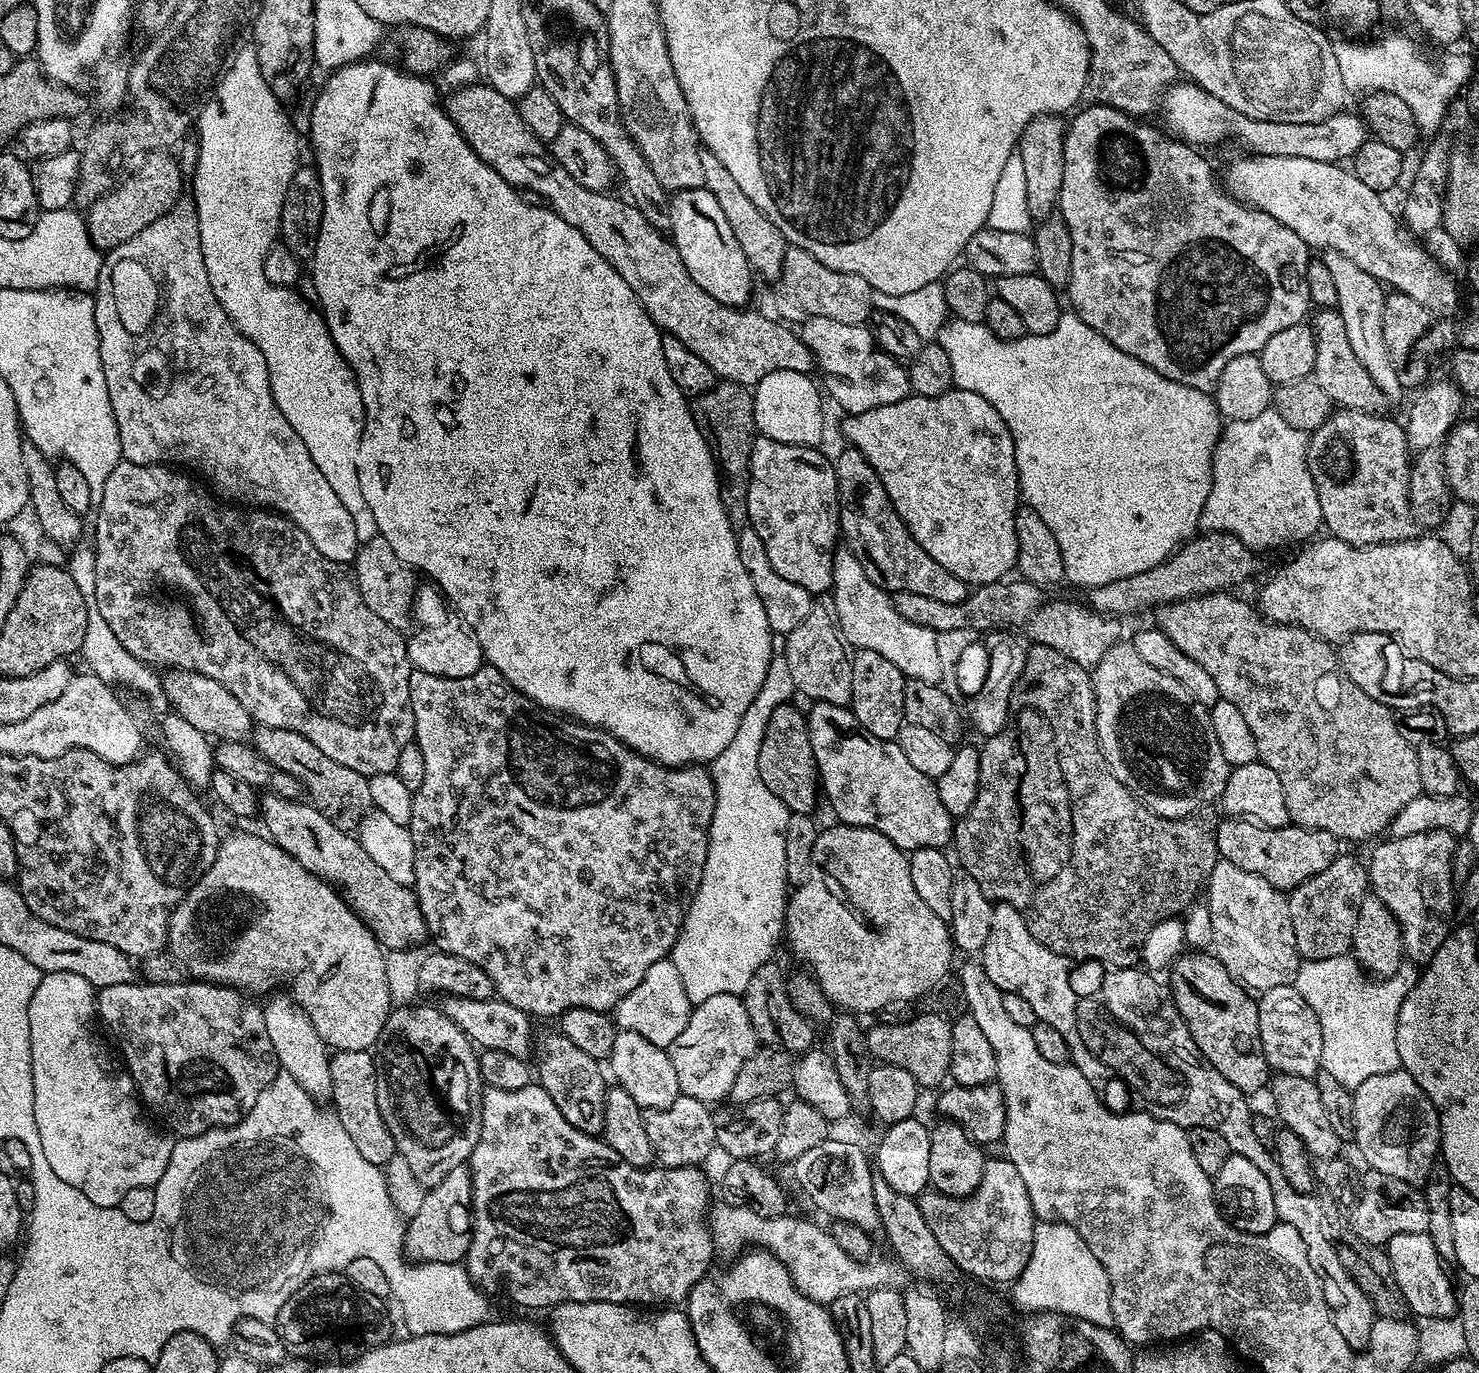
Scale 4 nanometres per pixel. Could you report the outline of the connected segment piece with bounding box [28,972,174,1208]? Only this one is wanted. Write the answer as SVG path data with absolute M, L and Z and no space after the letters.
M45 972L38 982L38 990L34 991L34 998L30 998L30 1058L32 1059L32 1081L34 1082L34 1122L38 1122L38 1135L42 1138L42 1151L46 1154L46 1162L50 1162L50 1170L62 1178L74 1190L86 1194L92 1204L97 1204L103 1208L117 1207L123 1196L138 1186L155 1188L157 1182L166 1174L166 1166L170 1162L170 1154L174 1143L171 1135L163 1136L150 1121L144 1117L146 1113L145 1105L142 1103L137 1091L136 1084L132 1080L132 1075L118 1063L117 1057L108 1053L106 1045L100 1041L100 1036L96 1033L98 1029L98 1017L96 1015L96 993L97 989L92 987L82 974L66 974L65 972Z

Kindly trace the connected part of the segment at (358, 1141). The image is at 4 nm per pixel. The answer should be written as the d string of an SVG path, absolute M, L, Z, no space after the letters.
M362 1050L333 1051L330 1056L330 1082L331 1107L342 1122L346 1134L350 1134L354 1146L358 1146L358 1154L371 1164L387 1164L391 1156L397 1155L397 1151L394 1138L390 1138L390 1130L386 1130L386 1122L382 1122L382 1110L378 1110L375 1055Z

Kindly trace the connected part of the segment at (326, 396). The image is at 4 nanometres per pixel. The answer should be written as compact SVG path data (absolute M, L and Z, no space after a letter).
M245 46L240 49L239 54L232 60L231 68L220 77L220 82L212 94L212 99L200 111L194 125L194 132L198 137L198 158L196 159L196 174L191 177L190 184L192 184L193 190L191 189L191 191L194 193L196 201L196 213L198 214L198 226L202 238L202 254L206 262L206 274L210 274L210 286L214 286L214 294L218 298L218 302L222 302L226 314L236 323L238 330L242 334L246 334L246 338L250 338L250 342L254 342L254 346L258 346L258 350L262 350L262 358L266 358L266 370L270 370L270 390L274 394L274 402L278 406L278 410L282 410L282 418L286 418L286 422L290 422L290 426L294 426L298 438L302 438L302 442L306 442L306 450L310 450L310 458L314 458L314 466L318 466L318 470L322 470L326 482L330 482L334 494L338 494L342 506L346 506L350 518L354 518L354 534L359 538L361 544L365 544L370 542L370 538L374 538L378 533L374 522L374 513L371 512L370 506L366 506L366 498L362 494L362 485L358 482L356 459L358 458L358 442L362 438L362 430L364 429L364 407L362 406L362 394L358 390L356 375L342 358L342 354L330 334L323 315L313 305L312 309L296 293L297 289L295 287L283 288L277 284L272 284L264 273L266 243L264 244L264 224L260 221L260 204L269 204L272 210L279 209L286 198L286 190L290 190L290 182L294 178L296 169L301 167L302 164L302 160L300 160L300 136L292 129L292 120L284 113L284 108L276 101L275 95L277 96L277 93L270 81L260 72L260 67L256 61L255 47Z

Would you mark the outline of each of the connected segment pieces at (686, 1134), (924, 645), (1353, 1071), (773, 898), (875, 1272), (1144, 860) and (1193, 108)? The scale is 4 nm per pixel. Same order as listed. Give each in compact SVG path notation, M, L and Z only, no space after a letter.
M681 1095L671 1106L662 1110L643 1109L646 1122L646 1135L650 1138L650 1146L654 1146L655 1163L665 1168L694 1168L703 1165L704 1159L716 1148L716 1117L713 1109L698 1098Z
M846 546L836 549L832 558L832 586L830 598L838 610L838 622L844 639L856 650L874 650L882 658L894 662L898 670L909 680L921 680L931 684L943 681L942 662L938 659L936 633L926 626L908 622L898 614L893 597L880 588L862 570L862 562Z
M1350 954L1301 961L1292 984L1317 1015L1318 1026L1321 1027L1321 1071L1333 1075L1349 1090L1355 1090L1368 1078L1390 1073L1400 1067L1398 1011L1418 980L1419 971L1413 965L1403 964L1394 974L1377 982Z
M773 651L770 670L766 670L766 678L762 681L762 690L758 690L754 702L750 702L730 746L726 746L726 750L722 750L722 754L718 754L718 758L710 764L716 787L716 805L708 831L706 866L700 888L684 916L684 927L680 929L670 953L670 959L678 968L682 985L694 1006L706 1002L706 998L714 998L714 994L743 994L758 966L769 963L775 957L772 955L776 947L782 944L784 909L788 907L790 895L784 841L790 813L782 798L775 796L766 782L762 782L762 774L758 774L758 750L762 750L762 734L766 734L766 726L770 726L770 714L796 695L794 677L790 674L783 651Z
M727 1202L713 1203L708 1209L708 1229L712 1231L712 1247L727 1258L735 1258L745 1250L763 1250L769 1252L792 1275L794 1286L806 1298L819 1304L830 1306L842 1294L859 1292L867 1294L877 1288L890 1288L899 1285L902 1268L895 1259L872 1260L857 1259L846 1250L841 1250L834 1242L827 1227L819 1228L812 1220L802 1220L793 1214L783 1216L763 1216L754 1214L754 1210L734 1206Z
M1032 644L1027 649L1028 660L1024 664L1024 673L1018 678L1018 682L1014 686L1012 691L1012 703L1011 716L1008 721L1008 725L1001 730L996 736L989 736L983 741L980 748L980 793L974 798L974 806L970 806L970 810L965 816L959 817L954 824L954 849L956 848L955 859L961 860L963 871L970 874L970 878L974 878L974 882L978 882L978 886L982 886L982 890L988 899L993 902L999 902L1001 904L1009 904L1014 906L1014 910L1018 910L1018 914L1022 914L1022 918L1026 922L1026 926L1030 930L1030 934L1037 940L1042 946L1046 946L1051 952L1056 952L1059 956L1064 957L1069 962L1075 962L1075 960L1097 960L1100 964L1108 964L1109 969L1113 968L1131 968L1139 965L1142 960L1142 952L1146 938L1150 934L1150 930L1158 922L1163 920L1171 920L1179 917L1181 914L1187 913L1188 909L1192 907L1196 896L1201 895L1202 889L1207 885L1208 876L1214 870L1216 861L1218 859L1218 853L1216 850L1216 829L1213 821L1199 820L1199 815L1193 814L1191 816L1183 816L1180 820L1168 820L1165 816L1156 816L1145 808L1140 803L1140 799L1134 795L1126 786L1122 786L1122 782L1118 782L1118 778L1114 778L1114 774L1108 768L1107 762L1104 760L1104 755L1100 749L1100 740L1096 737L1096 695L1092 689L1092 677L1089 669L1078 666L1070 658L1066 658L1066 654L1058 654L1058 650L1050 650L1050 646L1042 646L1041 644Z
M1195 82L1173 84L1164 92L1162 108L1163 104L1165 124L1163 127L1173 137L1193 146L1220 144L1223 140L1237 140L1238 143L1248 147L1245 149L1249 153L1258 156L1314 158L1314 162L1334 164L1355 156L1370 136L1363 119L1355 111L1352 113L1348 112L1349 110L1341 110L1322 122L1266 122L1258 118L1250 118L1226 106L1222 98L1214 98L1214 94L1202 90Z

